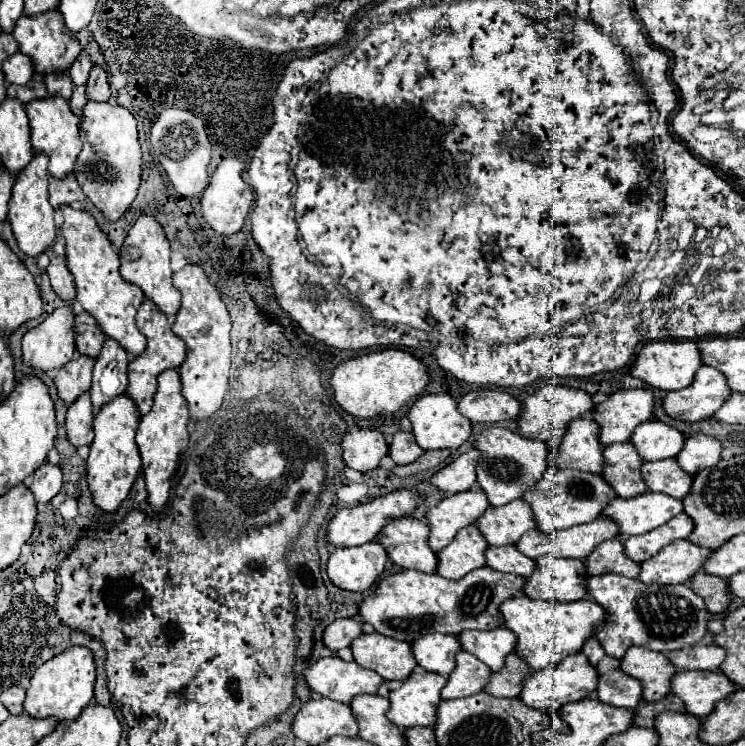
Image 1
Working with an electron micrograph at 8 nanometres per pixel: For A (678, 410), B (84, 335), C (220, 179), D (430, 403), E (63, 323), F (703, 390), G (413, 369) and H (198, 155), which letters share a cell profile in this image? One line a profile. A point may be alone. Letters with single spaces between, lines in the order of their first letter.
A F
B
C
D
E
G
H

